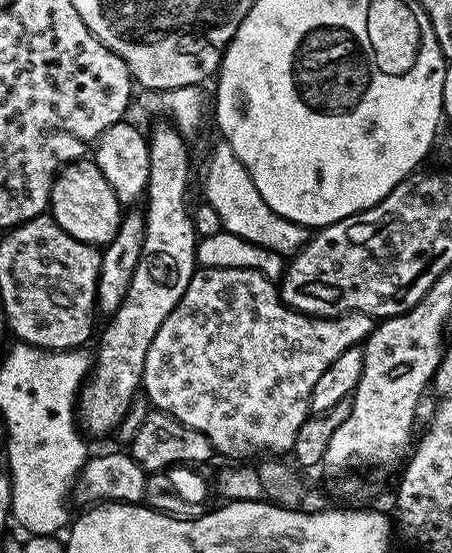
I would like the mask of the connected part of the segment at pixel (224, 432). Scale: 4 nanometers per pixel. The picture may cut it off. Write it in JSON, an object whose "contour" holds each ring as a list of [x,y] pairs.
{"contour":[[[200,267],[190,279],[190,287],[186,287],[186,295],[182,295],[182,299],[178,299],[178,307],[174,307],[174,311],[170,311],[170,315],[166,315],[166,323],[162,323],[162,327],[158,327],[158,335],[154,335],[154,343],[150,343],[150,351],[146,351],[142,393],[153,410],[178,419],[178,423],[182,423],[194,431],[202,431],[202,435],[206,435],[206,439],[210,439],[213,450],[217,454],[248,453],[251,449],[269,449],[272,452],[269,454],[284,455],[280,453],[287,454],[292,450],[294,435],[298,435],[298,427],[302,427],[302,423],[310,415],[314,383],[318,383],[318,378],[324,374],[326,367],[330,367],[330,363],[334,363],[334,359],[338,359],[338,355],[342,355],[342,351],[357,348],[361,343],[367,341],[373,328],[374,318],[365,313],[344,313],[341,317],[307,317],[305,313],[291,309],[281,299],[280,290],[273,281],[256,270]]]}

